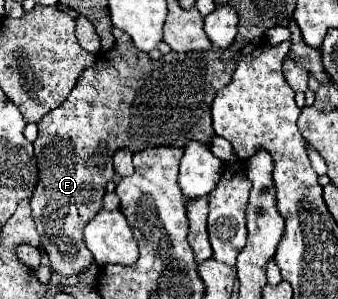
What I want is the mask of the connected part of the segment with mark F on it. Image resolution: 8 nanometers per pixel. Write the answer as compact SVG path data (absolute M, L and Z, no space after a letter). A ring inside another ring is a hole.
M262 23L262 27L258 27L258 33L256 33L256 43L242 43L240 39L236 39L232 43L232 47L228 51L216 51L216 49L208 49L208 51L192 51L192 53L168 53L164 57L160 57L158 61L150 59L146 53L138 51L130 37L120 31L120 29L114 29L114 47L112 49L100 49L96 53L96 61L92 67L86 67L82 71L82 75L78 77L76 81L76 87L70 91L70 95L66 97L66 101L62 105L58 105L54 111L46 113L40 121L38 121L38 139L34 141L34 153L36 153L36 159L38 159L38 183L36 183L36 191L32 195L32 217L38 225L38 231L40 231L40 237L42 237L42 247L44 251L48 253L50 257L50 267L64 275L64 277L70 277L70 275L78 275L82 273L84 269L88 269L92 263L94 263L94 257L92 253L86 249L86 243L84 243L84 227L86 223L102 209L102 197L106 193L106 183L112 179L112 155L120 149L120 147L140 147L140 149L148 149L148 147L186 147L190 141L200 141L204 145L210 145L212 137L214 137L214 129L212 129L212 119L210 119L210 105L212 105L212 99L216 95L218 89L226 87L232 79L232 73L236 69L236 59L238 59L238 53L242 53L244 49L250 49L250 47L258 47L260 45L260 37L264 35L268 27Z

